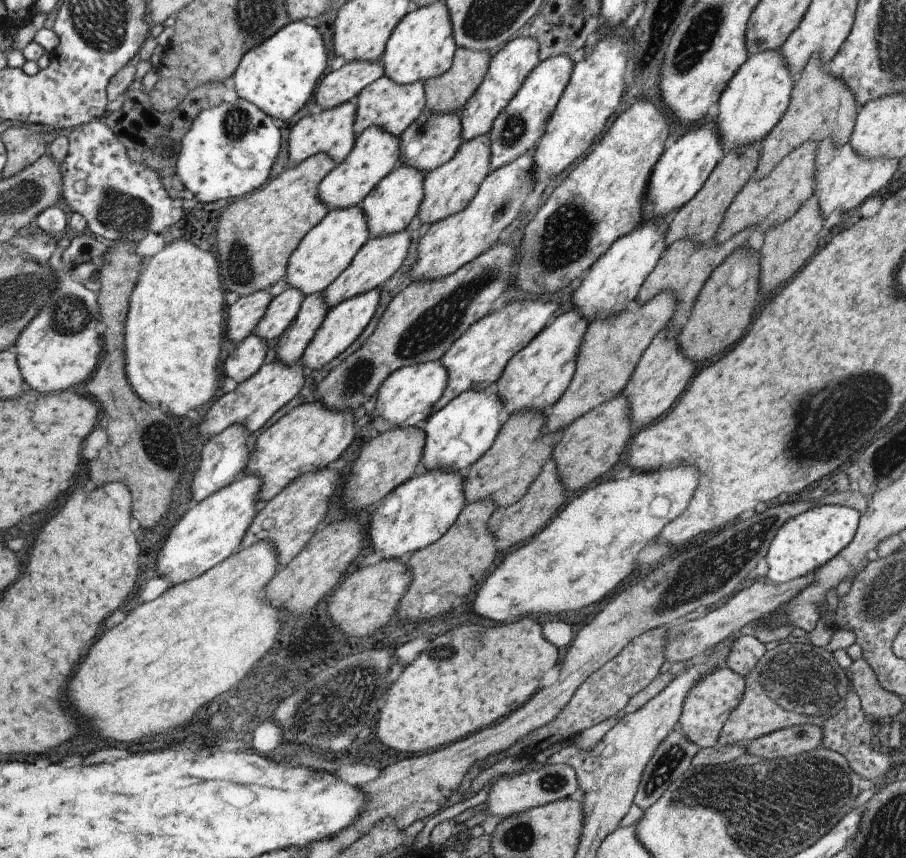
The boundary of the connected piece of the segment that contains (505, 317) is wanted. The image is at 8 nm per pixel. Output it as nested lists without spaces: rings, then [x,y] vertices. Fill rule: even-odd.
[[[527,299],[508,303],[491,315],[485,315],[469,328],[441,355],[440,363],[445,367],[447,382],[443,394],[434,402],[427,418],[465,391],[483,391],[492,388],[506,362],[552,321],[557,308],[554,302]]]

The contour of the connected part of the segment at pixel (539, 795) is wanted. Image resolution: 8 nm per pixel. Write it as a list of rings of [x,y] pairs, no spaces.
[[[546,763],[546,765],[540,767],[538,770],[519,773],[518,775],[513,775],[510,778],[502,778],[494,782],[488,793],[487,799],[483,803],[483,812],[486,807],[489,815],[497,814],[497,816],[502,816],[503,818],[508,817],[509,815],[527,810],[528,808],[547,804],[551,801],[567,799],[577,788],[578,782],[576,780],[576,772],[573,767],[563,763]]]

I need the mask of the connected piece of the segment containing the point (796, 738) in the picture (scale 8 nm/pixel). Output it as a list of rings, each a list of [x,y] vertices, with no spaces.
[[[798,724],[762,734],[745,742],[744,752],[762,759],[800,755],[821,746],[822,730],[816,725]]]

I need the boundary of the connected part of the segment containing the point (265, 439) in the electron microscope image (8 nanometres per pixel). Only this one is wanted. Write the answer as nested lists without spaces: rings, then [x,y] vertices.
[[[317,400],[297,405],[259,434],[253,451],[247,453],[244,470],[260,480],[256,500],[263,504],[298,476],[326,468],[349,446],[354,433],[352,411],[328,411]]]

